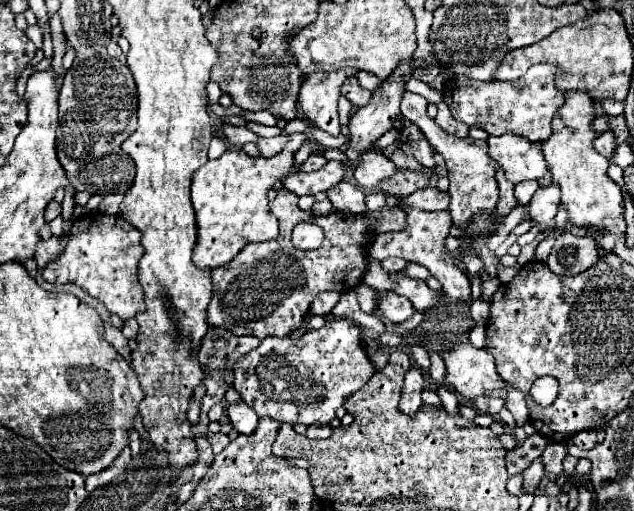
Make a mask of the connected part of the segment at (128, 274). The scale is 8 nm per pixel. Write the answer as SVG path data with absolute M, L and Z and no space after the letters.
M94 214L78 218L72 226L72 236L66 252L46 264L42 276L50 284L76 284L90 296L98 298L112 314L130 320L144 310L144 290L138 282L138 262L144 254L140 246L140 230L120 216Z

